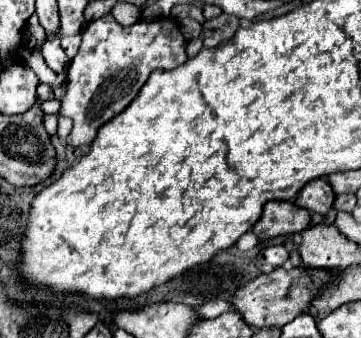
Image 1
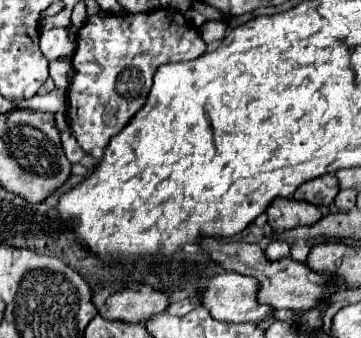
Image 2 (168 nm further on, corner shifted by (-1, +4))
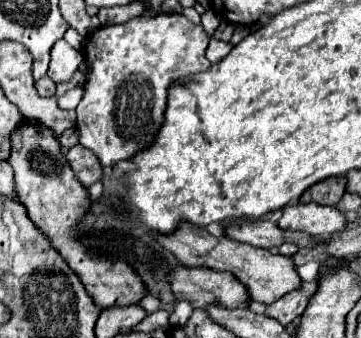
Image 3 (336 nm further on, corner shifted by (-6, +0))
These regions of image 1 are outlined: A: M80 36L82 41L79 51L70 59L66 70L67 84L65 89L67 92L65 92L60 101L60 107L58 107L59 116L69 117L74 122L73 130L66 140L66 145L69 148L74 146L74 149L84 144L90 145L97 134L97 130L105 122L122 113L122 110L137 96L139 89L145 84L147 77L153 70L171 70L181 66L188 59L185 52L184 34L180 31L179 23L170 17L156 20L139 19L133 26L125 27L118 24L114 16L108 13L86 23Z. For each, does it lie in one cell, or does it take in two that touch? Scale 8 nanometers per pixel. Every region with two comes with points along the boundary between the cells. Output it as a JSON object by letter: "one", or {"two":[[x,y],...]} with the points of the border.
{"A":"one"}

